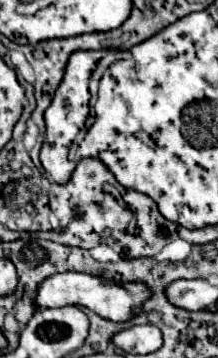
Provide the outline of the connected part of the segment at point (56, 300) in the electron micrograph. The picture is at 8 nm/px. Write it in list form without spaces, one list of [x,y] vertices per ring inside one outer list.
[[[63,272],[63,274],[53,274],[39,284],[35,304],[37,304],[37,308],[61,308],[61,306],[77,304],[77,306],[87,306],[89,310],[93,310],[95,314],[99,314],[107,320],[125,322],[131,318],[131,314],[139,312],[139,306],[149,296],[151,296],[151,292],[147,290],[147,286],[137,284],[137,282],[123,286],[123,284],[109,282],[99,276],[89,276],[89,274],[81,274],[81,272]]]

